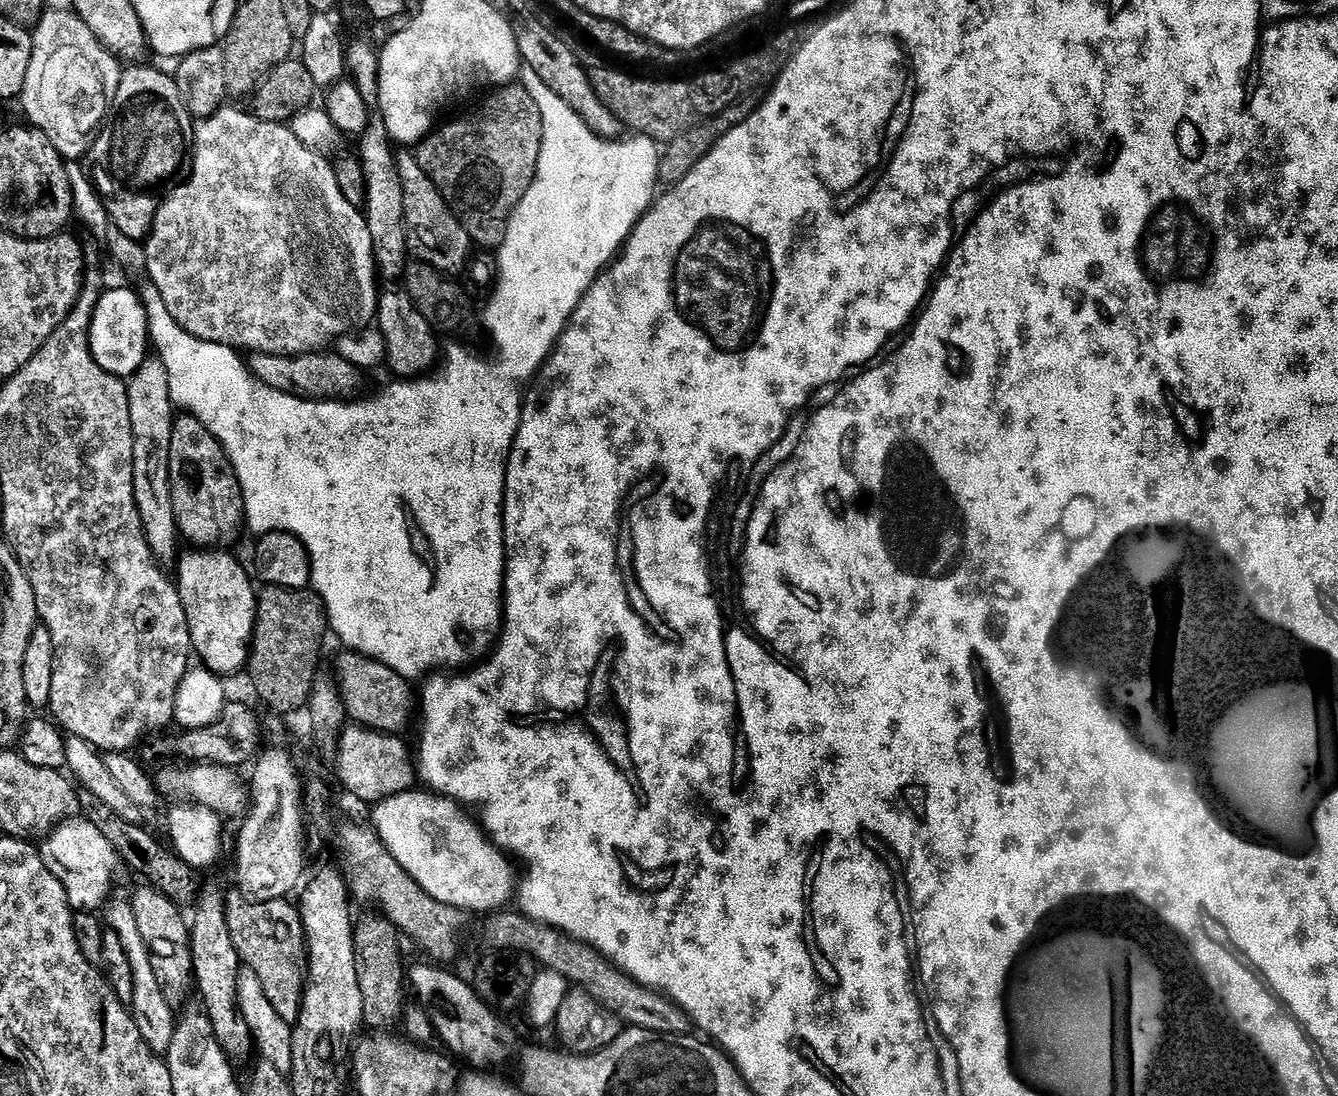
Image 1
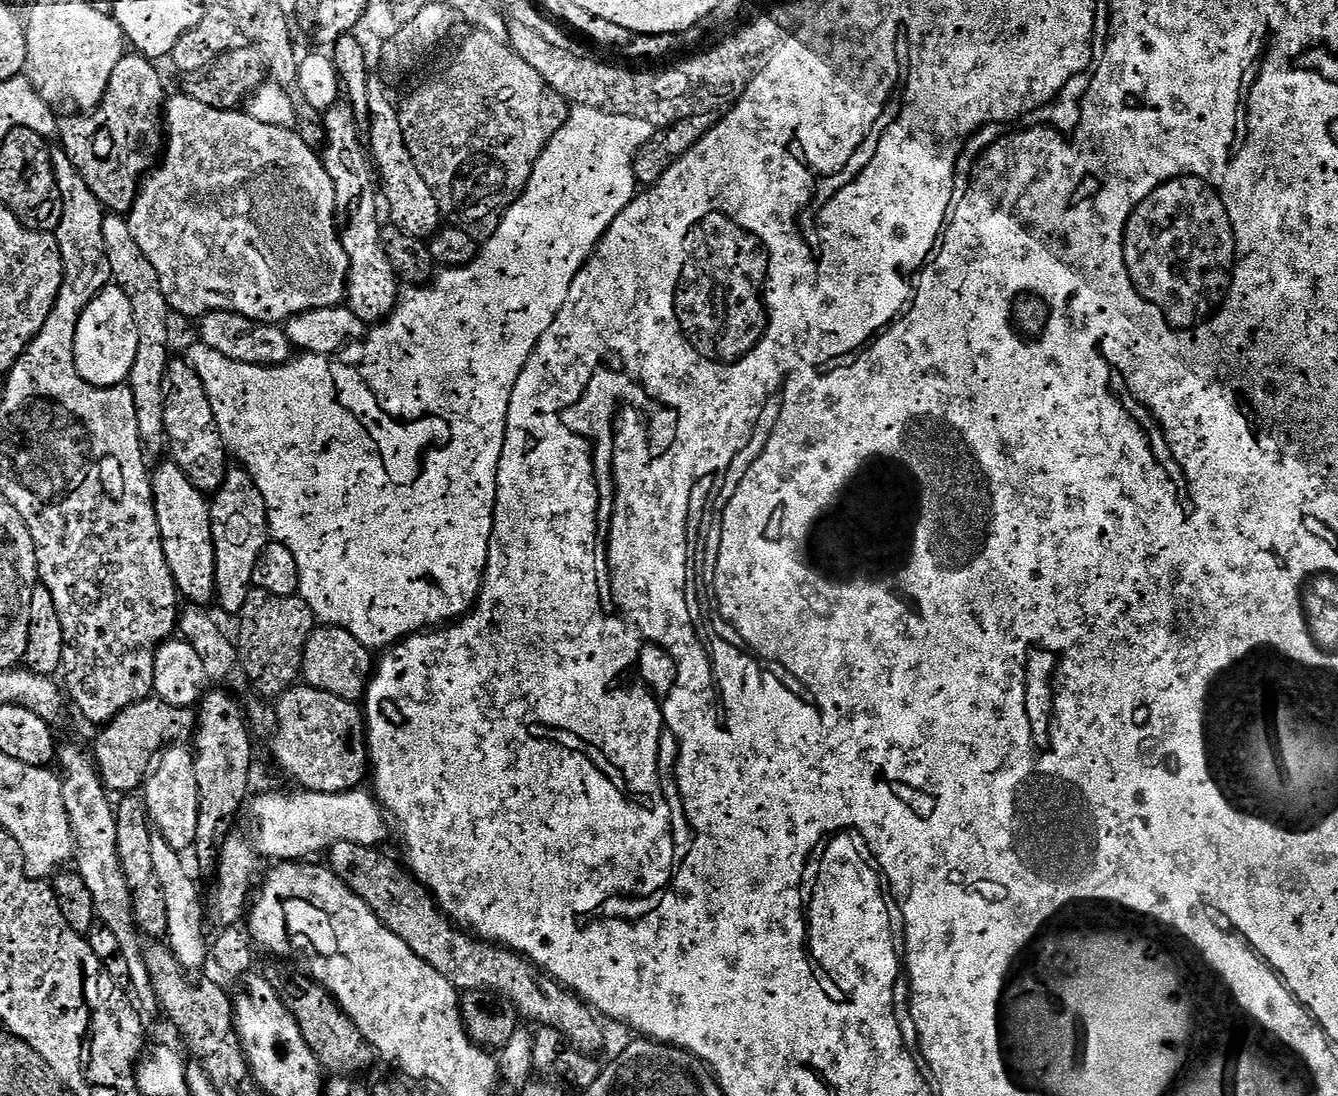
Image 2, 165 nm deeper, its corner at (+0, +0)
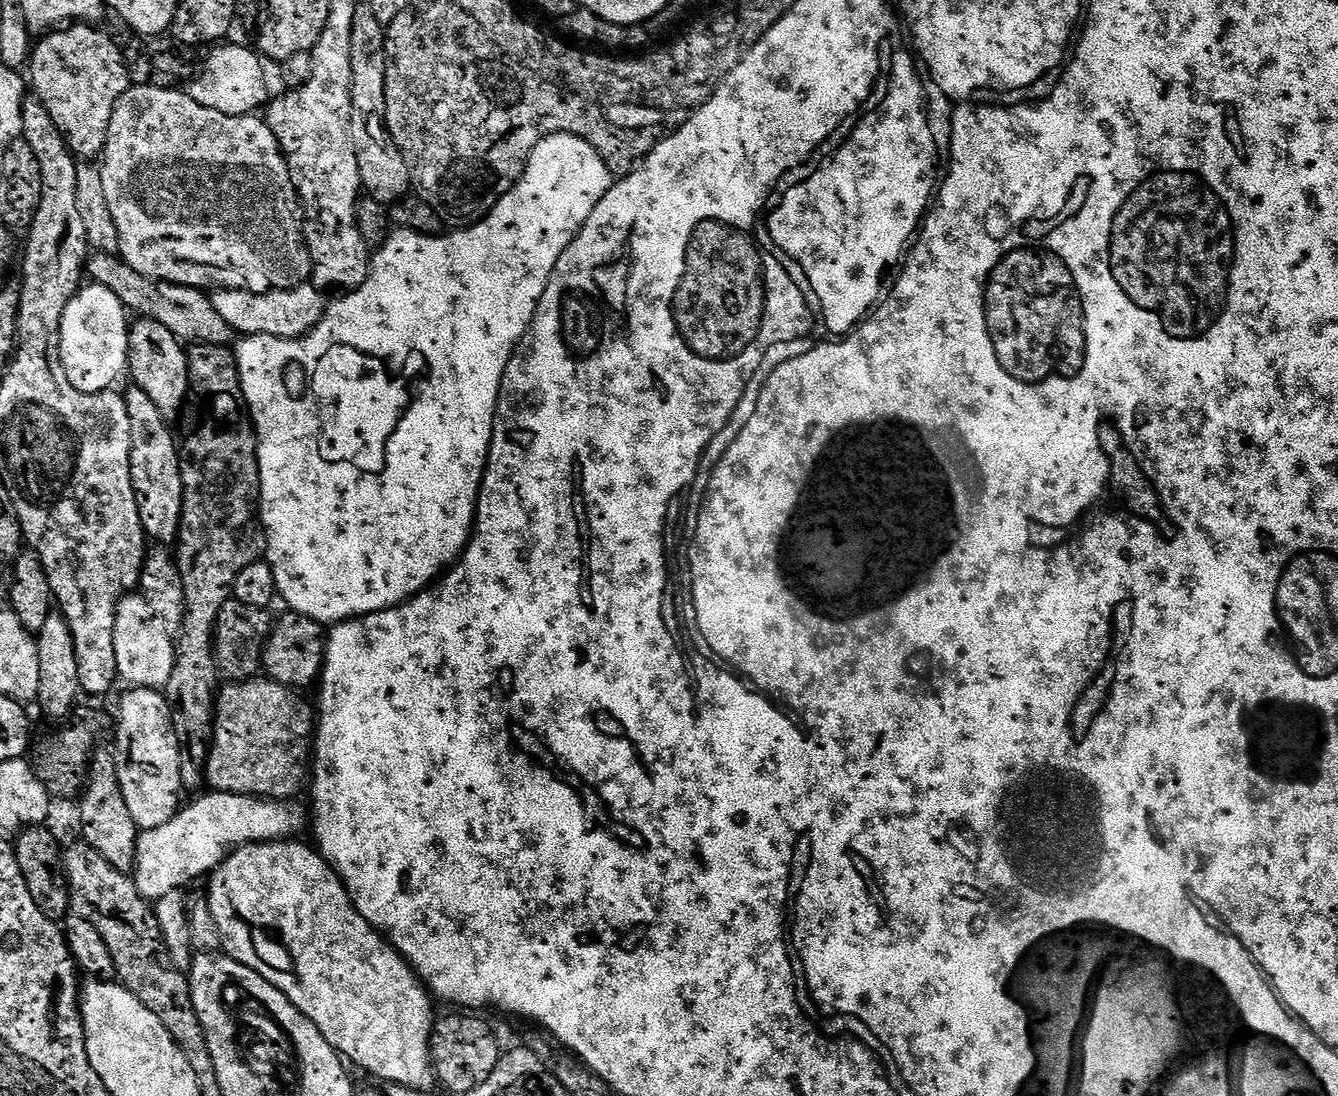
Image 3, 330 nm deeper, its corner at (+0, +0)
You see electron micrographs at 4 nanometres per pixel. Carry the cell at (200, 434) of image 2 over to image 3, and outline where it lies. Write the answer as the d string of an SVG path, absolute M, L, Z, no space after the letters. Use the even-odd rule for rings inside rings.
M140 318L129 327L128 366L126 372L129 377L132 375L131 383L143 390L146 398L150 398L150 402L158 408L160 415L165 420L169 422L175 421L175 416L177 415L177 419L185 411L188 403L188 353L181 340L174 334L170 334L170 330L166 330L166 326L162 326L162 322Z

